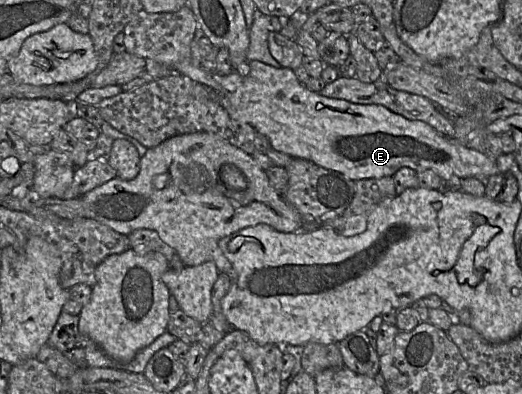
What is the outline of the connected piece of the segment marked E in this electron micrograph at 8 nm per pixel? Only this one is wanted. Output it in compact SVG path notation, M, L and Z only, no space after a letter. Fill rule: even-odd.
M254 60L247 63L249 73L242 76L241 83L234 90L221 92L221 102L233 120L249 124L258 134L267 138L274 150L293 159L310 161L325 169L339 172L353 181L392 177L404 167L417 173L432 170L441 179L455 175L461 179L474 177L483 182L499 173L495 158L452 142L425 122L406 119L381 105L354 104L324 97L300 83L295 70L292 69L275 68Z

